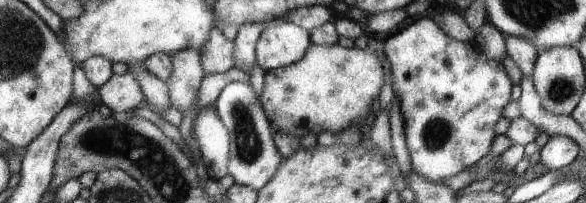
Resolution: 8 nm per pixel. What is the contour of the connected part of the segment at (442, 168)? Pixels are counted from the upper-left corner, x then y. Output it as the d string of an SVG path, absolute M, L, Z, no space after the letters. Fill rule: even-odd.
M418 18L404 30L395 30L382 40L383 52L390 64L392 91L398 96L402 127L412 171L424 180L446 186L444 181L483 159L495 139L494 124L502 108L511 102L511 82L503 64L484 56L475 42L457 42L438 28L430 18Z

